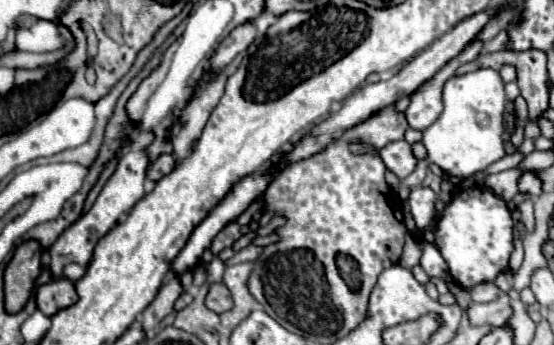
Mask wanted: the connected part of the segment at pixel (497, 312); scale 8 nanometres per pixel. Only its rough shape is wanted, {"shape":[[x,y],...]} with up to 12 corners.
{"shape":[[508,292],[488,304],[470,304],[472,326],[502,326],[512,318]]}

